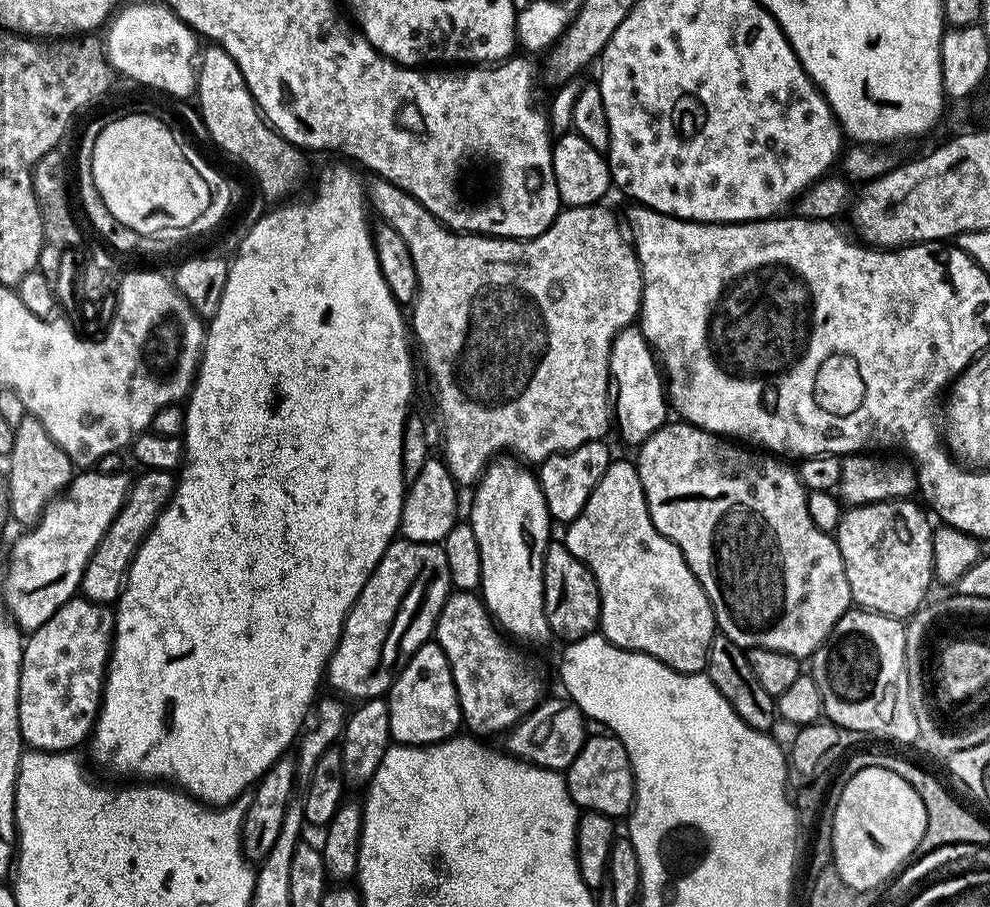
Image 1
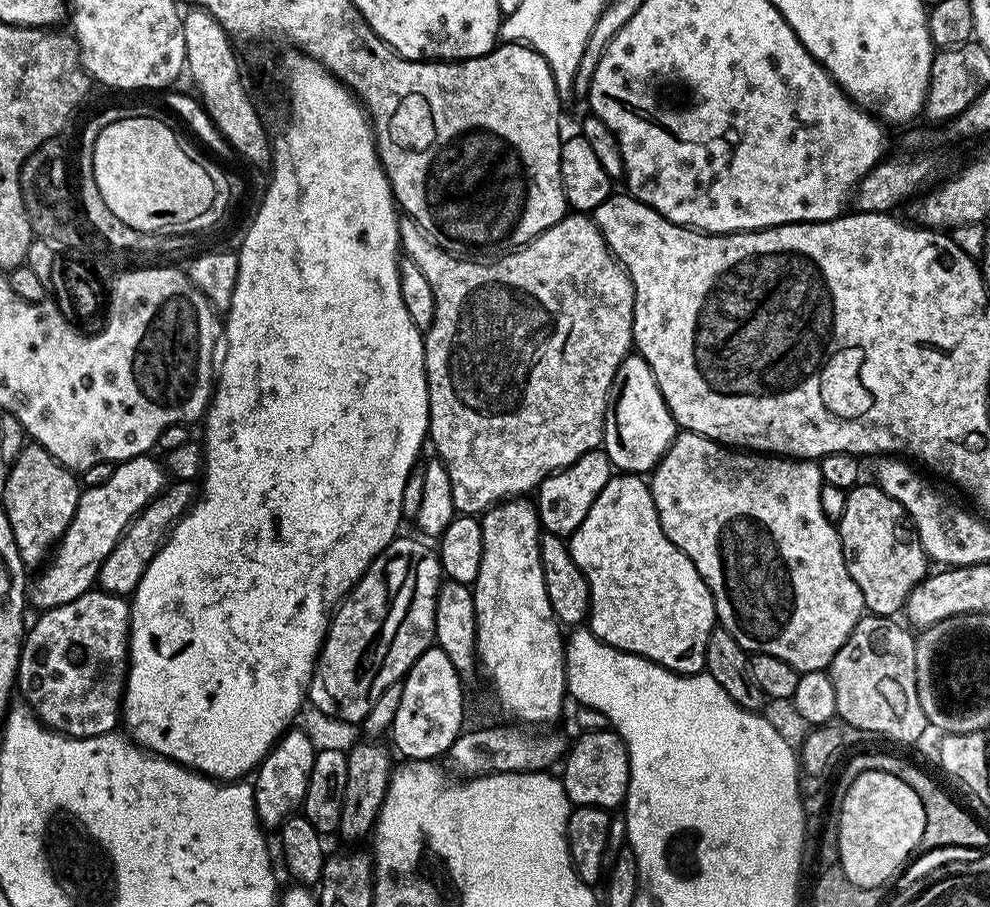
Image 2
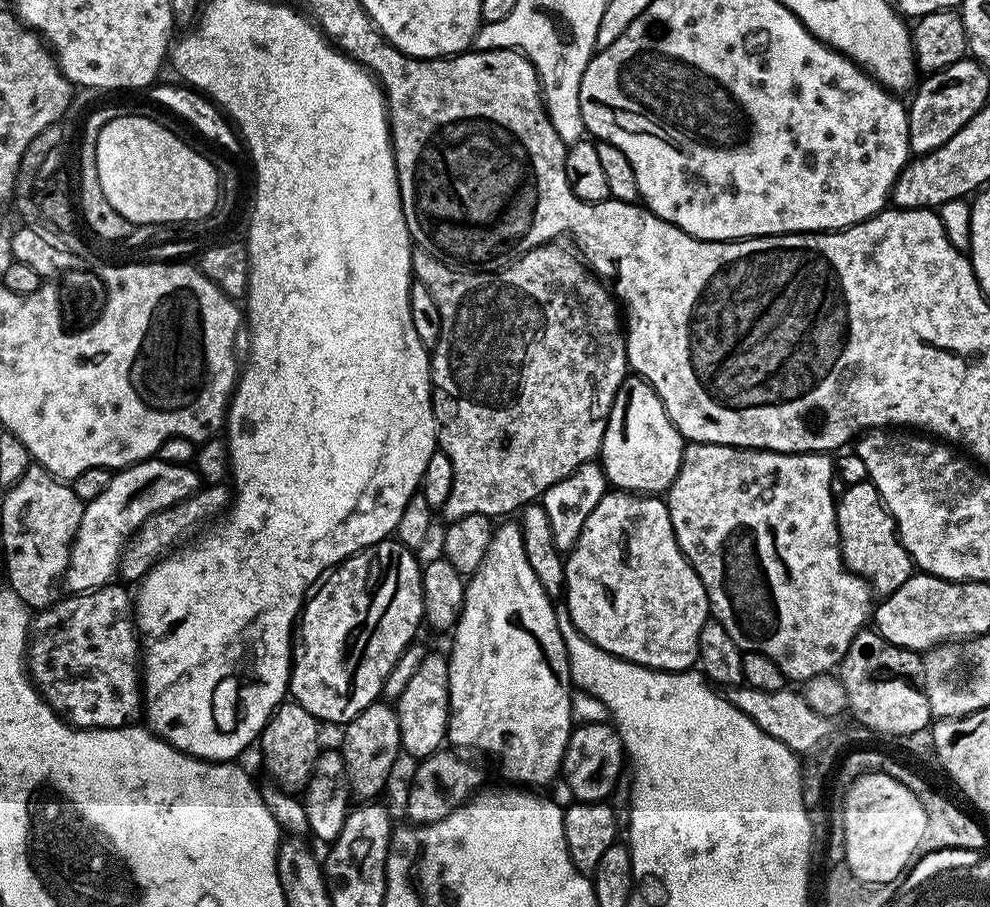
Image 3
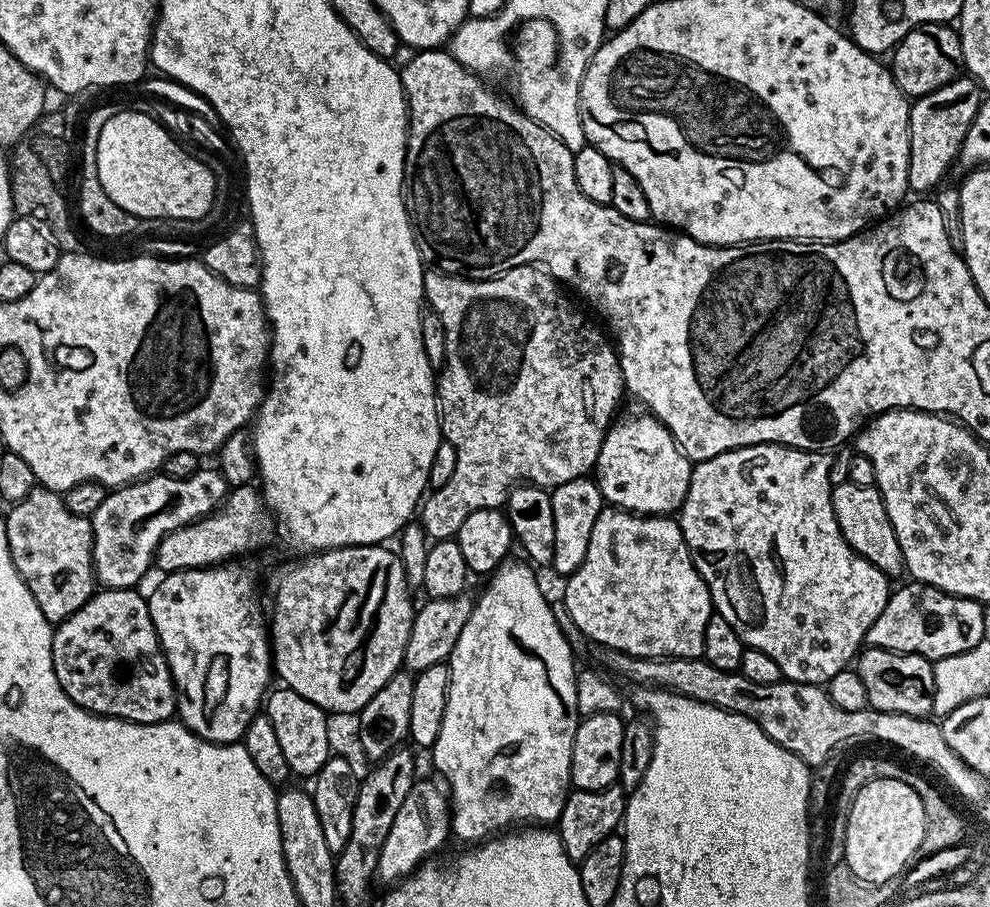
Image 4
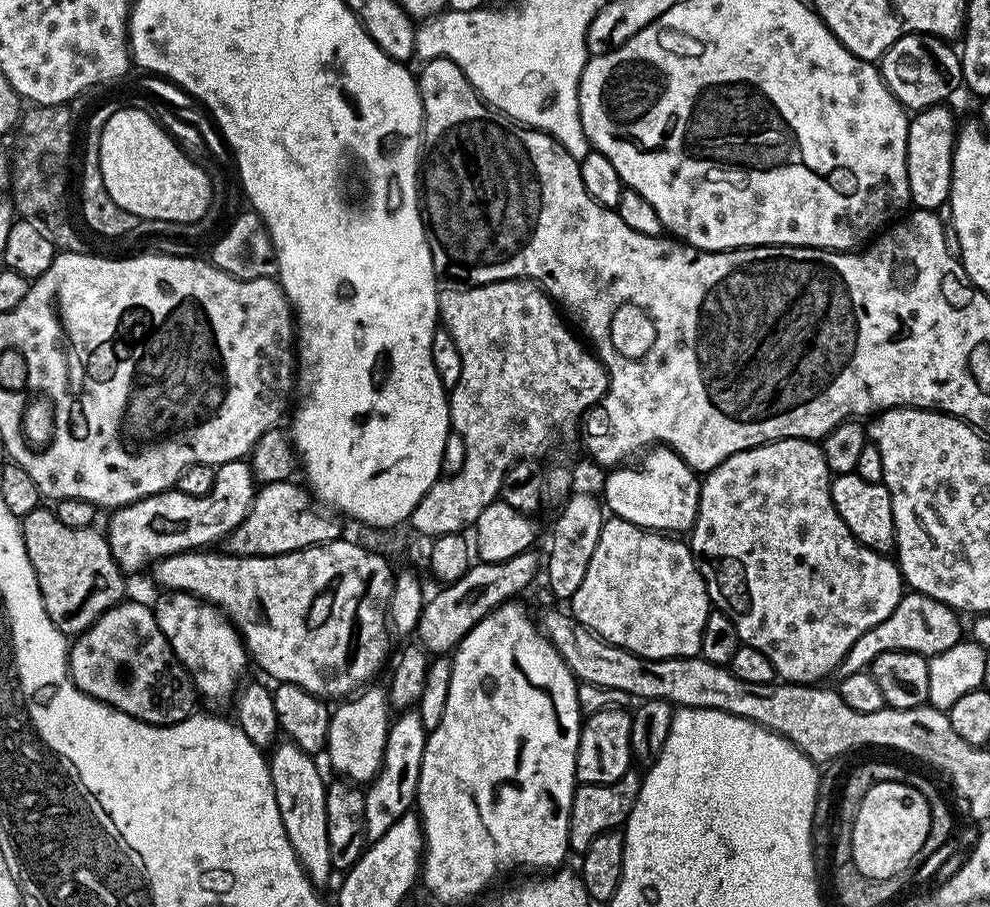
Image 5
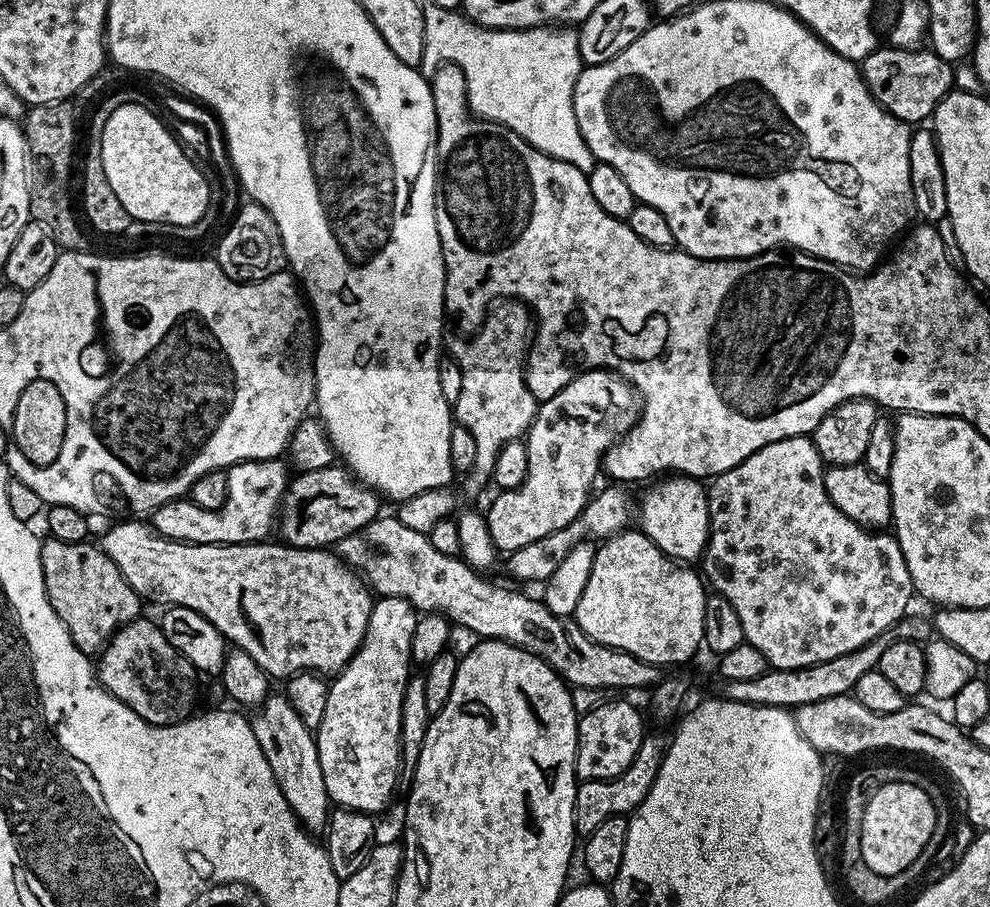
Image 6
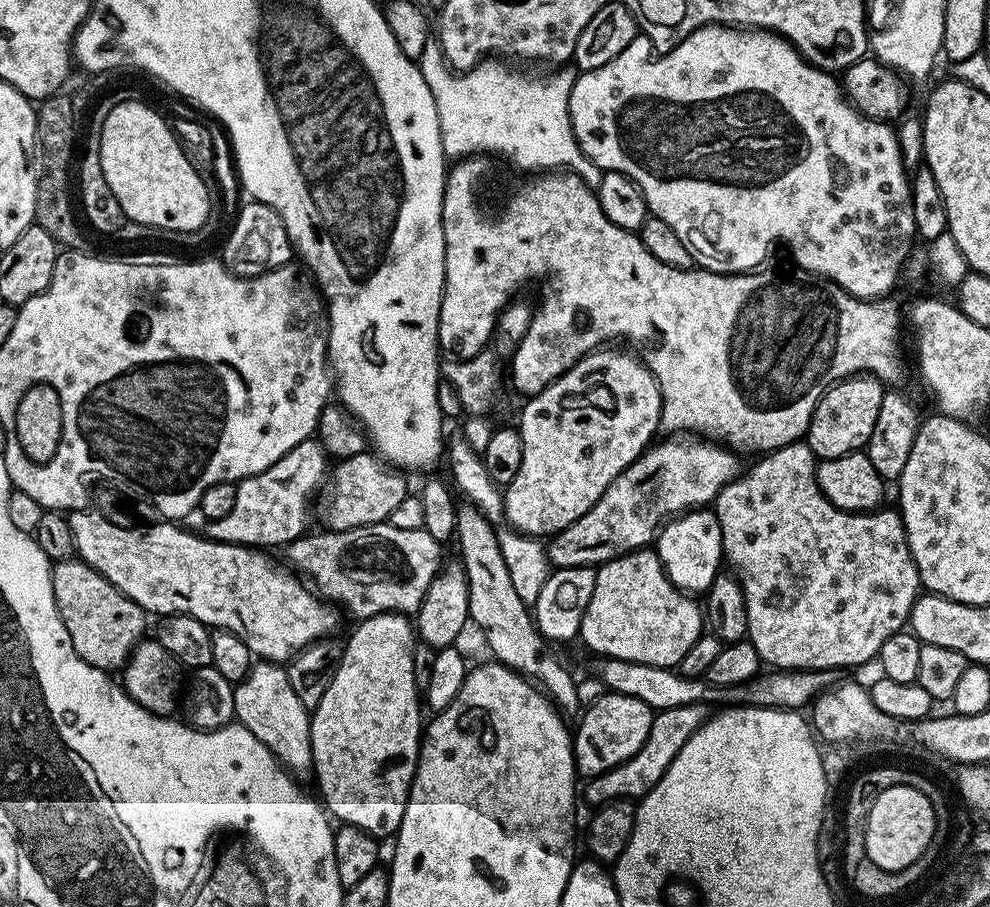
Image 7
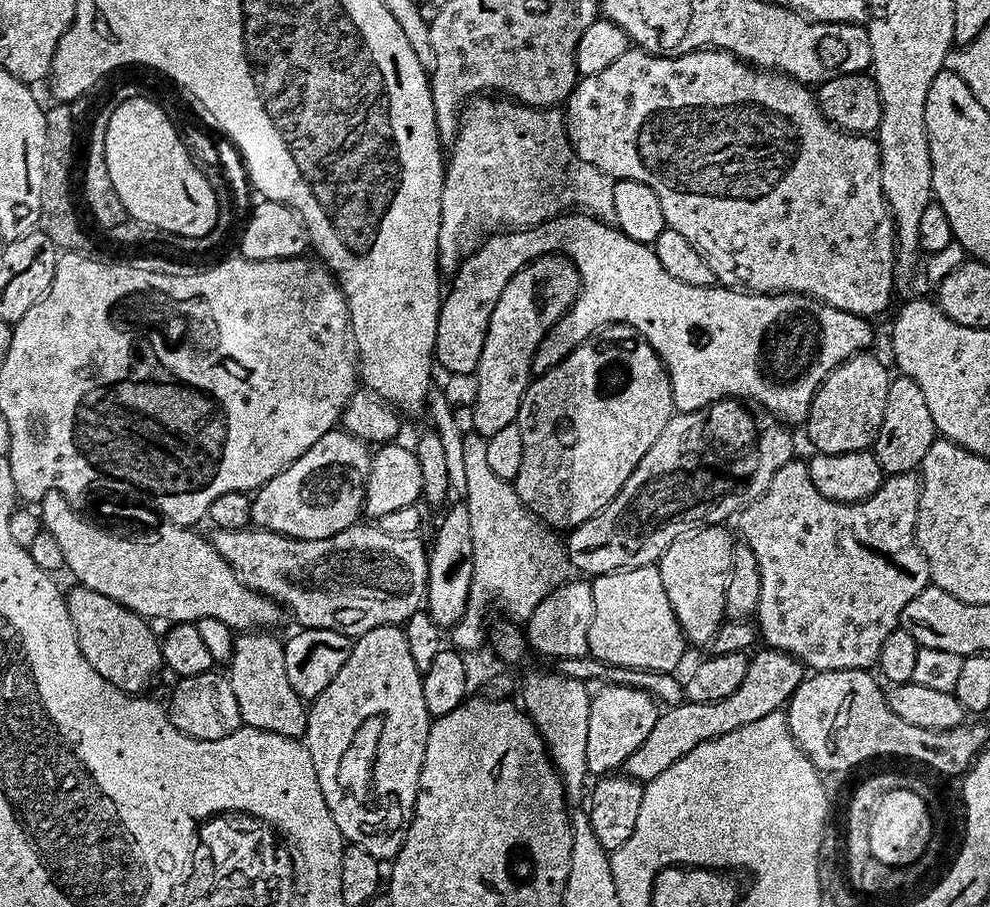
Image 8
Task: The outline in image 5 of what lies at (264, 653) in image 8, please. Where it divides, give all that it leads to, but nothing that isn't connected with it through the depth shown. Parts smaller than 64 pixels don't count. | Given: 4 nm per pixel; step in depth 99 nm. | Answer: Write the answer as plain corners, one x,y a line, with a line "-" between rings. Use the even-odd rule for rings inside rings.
291,742
277,743
267,757
274,786
274,798
278,802
278,814
282,818
286,838
290,838
290,846
294,846
294,854
312,883
323,886
331,876
334,876
330,862
330,840
326,834
328,789
326,780
320,777
319,766
312,760
315,760
313,753
303,752
297,744

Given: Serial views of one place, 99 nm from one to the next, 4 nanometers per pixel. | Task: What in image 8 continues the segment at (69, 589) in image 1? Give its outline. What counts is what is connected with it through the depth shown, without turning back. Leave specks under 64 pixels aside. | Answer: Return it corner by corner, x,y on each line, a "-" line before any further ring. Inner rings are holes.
333,430
322,434
322,438
318,438
318,442
314,442
314,446
310,446
306,454
302,454
302,458
298,458
293,464
274,474
274,478
270,478
262,487
255,489
251,523
265,528
268,534
289,536
295,540
330,538
352,527
362,516
364,483
371,461
369,445
350,433

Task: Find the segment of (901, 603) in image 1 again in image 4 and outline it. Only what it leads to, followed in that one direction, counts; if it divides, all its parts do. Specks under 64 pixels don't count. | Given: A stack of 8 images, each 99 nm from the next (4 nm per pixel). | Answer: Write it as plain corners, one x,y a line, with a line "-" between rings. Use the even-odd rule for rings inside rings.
849,483
838,485
832,489
832,505
846,542
859,556
878,566
878,570
885,572
889,578
896,578
899,572
905,571
902,546
898,546
898,538
886,514
886,506
879,488

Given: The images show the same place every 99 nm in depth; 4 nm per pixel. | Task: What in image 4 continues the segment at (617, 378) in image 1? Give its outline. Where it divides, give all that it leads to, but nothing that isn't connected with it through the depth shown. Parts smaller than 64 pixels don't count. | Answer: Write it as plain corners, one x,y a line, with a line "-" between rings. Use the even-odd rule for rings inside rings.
651,414
643,415
617,419
609,427
594,472
609,505
627,508
633,514
667,516
684,504
694,464
662,421

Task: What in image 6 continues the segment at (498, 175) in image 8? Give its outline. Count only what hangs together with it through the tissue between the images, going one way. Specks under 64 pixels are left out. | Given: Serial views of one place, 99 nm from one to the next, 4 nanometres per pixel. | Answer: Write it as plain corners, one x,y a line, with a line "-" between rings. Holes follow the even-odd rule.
433,2
424,4
424,60
439,65
441,61
456,64
466,78
468,106
473,116
492,120
514,130
527,144
553,156
555,160
570,162
578,170
589,173
598,161
578,130
574,114
574,86
580,77
580,38
571,27
542,28
484,28
467,19
463,11
443,9

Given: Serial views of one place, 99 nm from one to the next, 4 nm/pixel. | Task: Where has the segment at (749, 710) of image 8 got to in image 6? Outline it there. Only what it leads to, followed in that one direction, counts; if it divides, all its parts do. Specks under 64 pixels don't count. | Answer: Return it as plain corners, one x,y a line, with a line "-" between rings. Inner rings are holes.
645,735
638,754
634,754
634,762
609,780
581,780
576,785
574,794
574,826
577,837
583,838
594,834
606,818
615,816
628,816
639,808
641,802
650,794
654,782
658,778
660,764
664,760
664,753
667,752
669,741
663,740
660,736

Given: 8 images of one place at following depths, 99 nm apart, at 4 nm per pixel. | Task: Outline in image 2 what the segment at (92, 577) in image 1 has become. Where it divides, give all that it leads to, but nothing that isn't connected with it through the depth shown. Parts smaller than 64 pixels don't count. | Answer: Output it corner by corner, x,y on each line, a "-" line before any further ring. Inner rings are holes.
176,480
169,483
164,491
159,492
153,500
128,523
128,529
118,538
114,550
102,562
98,577
98,588
101,592
109,592
115,596
131,597
135,592
146,566
154,558
154,554
168,539
169,532
177,520
192,506
192,501
198,495
198,488
191,480

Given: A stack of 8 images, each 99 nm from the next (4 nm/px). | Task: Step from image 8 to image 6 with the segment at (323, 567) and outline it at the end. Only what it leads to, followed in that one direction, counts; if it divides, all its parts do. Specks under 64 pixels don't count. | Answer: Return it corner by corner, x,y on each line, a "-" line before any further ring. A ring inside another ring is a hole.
399,515
377,516
362,530
342,538
339,544
335,545
334,551
348,567
353,568
363,577
369,589
377,597
402,598
421,613
439,612
447,616
453,625
460,627
461,624
462,627
469,628
476,638
505,640
508,644
516,644
522,650
545,660
560,675
561,680
572,688
590,687
601,690
645,688
648,690
660,683
662,679
661,669
657,665
647,664
642,658
634,658
634,654
629,652
594,642
576,625
575,619
554,614
544,605
543,599
536,597
535,600
524,592
511,592
508,588
499,588
498,585
483,580
480,577
483,575
459,555
447,556
442,554
442,550
434,550
427,535
418,530
410,530
410,526
402,526

